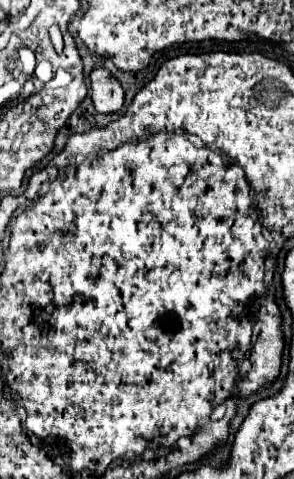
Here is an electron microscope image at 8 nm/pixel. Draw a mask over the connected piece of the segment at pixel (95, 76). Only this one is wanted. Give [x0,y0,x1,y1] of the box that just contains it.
[90,67,124,113]

